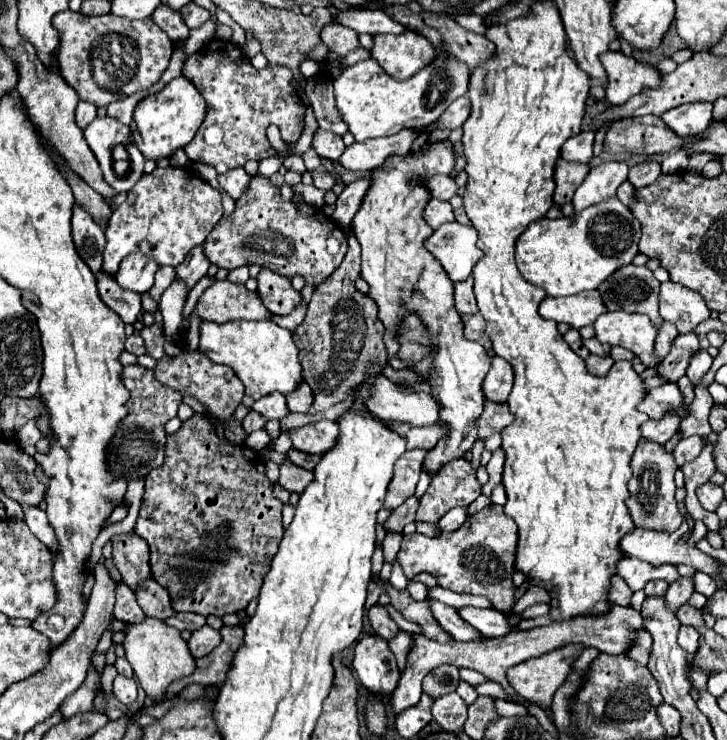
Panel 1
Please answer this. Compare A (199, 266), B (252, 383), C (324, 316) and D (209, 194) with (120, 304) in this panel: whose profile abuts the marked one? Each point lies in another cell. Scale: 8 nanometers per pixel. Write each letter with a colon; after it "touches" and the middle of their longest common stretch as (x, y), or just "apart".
A: apart
B: apart
C: apart
D: touches (107, 272)

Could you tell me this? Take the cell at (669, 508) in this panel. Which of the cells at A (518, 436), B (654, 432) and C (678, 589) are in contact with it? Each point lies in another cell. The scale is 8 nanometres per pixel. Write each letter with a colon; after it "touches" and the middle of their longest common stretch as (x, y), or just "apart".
A: touches (628, 483)
B: touches (652, 441)
C: apart

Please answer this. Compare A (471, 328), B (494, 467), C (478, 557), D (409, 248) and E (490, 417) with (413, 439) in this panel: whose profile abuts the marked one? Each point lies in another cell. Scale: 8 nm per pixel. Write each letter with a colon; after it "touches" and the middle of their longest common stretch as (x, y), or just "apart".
A: apart
B: apart
C: apart
D: touches (442, 439)
E: apart

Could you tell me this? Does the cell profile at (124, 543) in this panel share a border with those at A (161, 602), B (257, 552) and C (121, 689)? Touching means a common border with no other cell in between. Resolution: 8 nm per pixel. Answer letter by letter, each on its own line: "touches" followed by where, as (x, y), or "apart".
A: touches (141, 582)
B: touches (149, 551)
C: apart

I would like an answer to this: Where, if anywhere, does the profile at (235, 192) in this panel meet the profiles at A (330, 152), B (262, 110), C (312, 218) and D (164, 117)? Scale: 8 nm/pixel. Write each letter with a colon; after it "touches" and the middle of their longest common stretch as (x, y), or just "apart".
A: apart
B: touches (230, 170)
C: touches (246, 191)
D: apart

